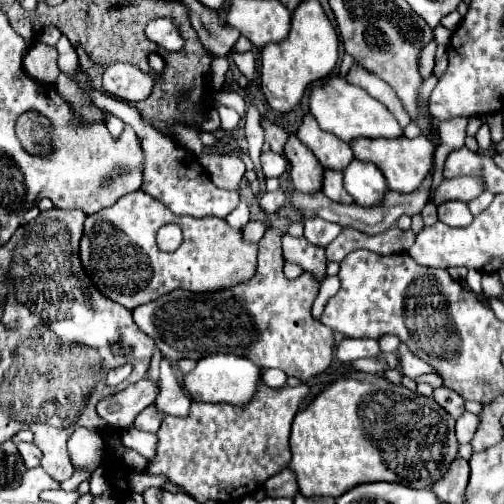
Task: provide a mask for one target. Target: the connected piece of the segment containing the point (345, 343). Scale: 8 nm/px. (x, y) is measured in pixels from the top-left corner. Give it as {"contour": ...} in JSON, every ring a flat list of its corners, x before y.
{"contour":[[345,337,337,345,337,359,341,363,351,363,361,357,375,357,379,353,379,343,377,339,351,339]]}

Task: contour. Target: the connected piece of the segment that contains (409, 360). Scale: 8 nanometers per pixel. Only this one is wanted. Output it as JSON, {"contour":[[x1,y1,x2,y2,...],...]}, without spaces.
{"contour":[[400,343,398,353,401,356,401,371,407,377,415,380,422,374,436,373,431,365,414,355,405,344]]}

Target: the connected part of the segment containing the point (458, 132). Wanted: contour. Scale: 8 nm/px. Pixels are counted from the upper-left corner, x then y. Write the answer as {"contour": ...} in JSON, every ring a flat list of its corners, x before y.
{"contour":[[451,119,451,121,443,121,439,123,439,137,441,137,441,145,437,147,437,173,433,174,433,184,430,190,429,201,431,202,434,192,443,179,441,169,445,163,445,153,449,149,459,149,461,145,465,145,465,127,467,127,467,119]]}

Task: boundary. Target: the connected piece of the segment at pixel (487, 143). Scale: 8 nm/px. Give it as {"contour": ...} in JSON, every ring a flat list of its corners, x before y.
{"contour":[[481,125,481,129,477,131,477,135,475,135,475,139,477,139,477,143,479,143,479,147,481,147,481,151,487,151,489,147,491,147,491,135,489,135,489,125]]}

